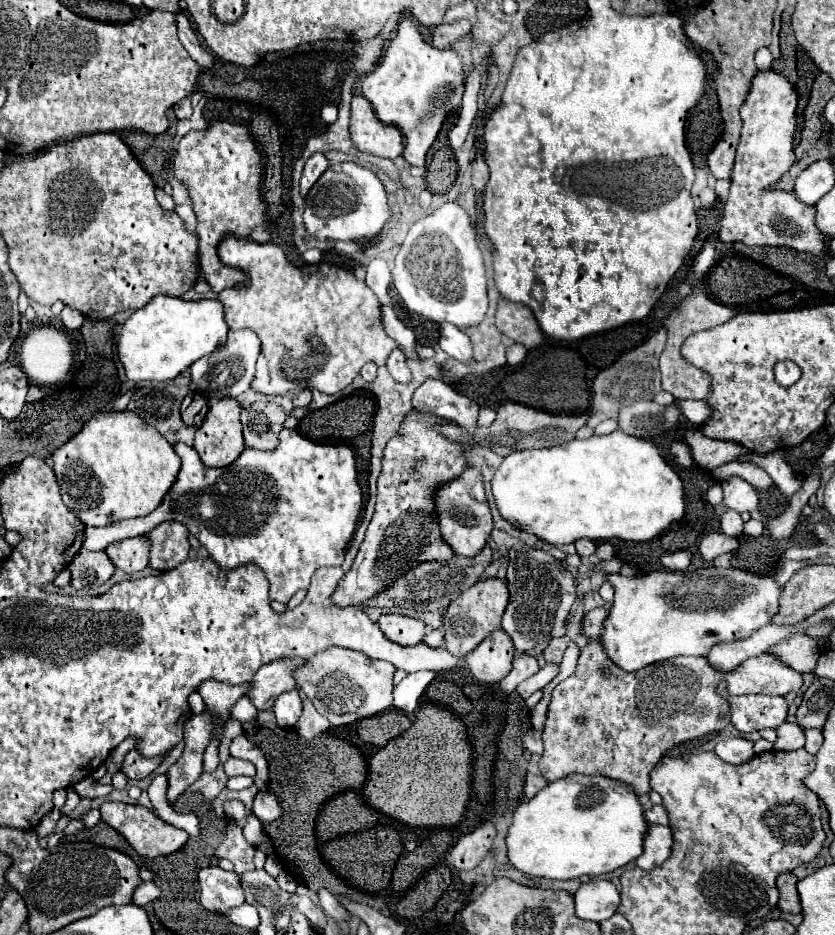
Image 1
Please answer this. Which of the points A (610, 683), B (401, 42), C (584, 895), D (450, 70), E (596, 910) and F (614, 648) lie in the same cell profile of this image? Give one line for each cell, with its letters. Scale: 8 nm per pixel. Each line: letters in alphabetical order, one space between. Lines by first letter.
A
B D
C E
F

